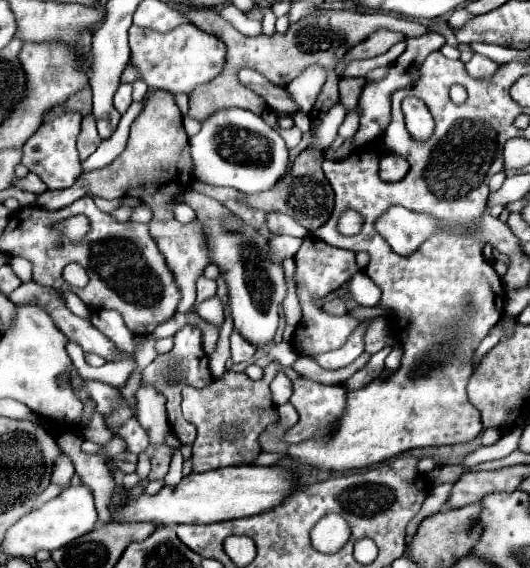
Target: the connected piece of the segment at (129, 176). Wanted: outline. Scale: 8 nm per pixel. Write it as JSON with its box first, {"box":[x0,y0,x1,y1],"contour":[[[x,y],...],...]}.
{"box":[37,91,211,313],"contour":[[[149,91],[147,103],[139,117],[131,125],[129,141],[125,151],[107,167],[93,169],[77,177],[77,181],[59,191],[45,191],[39,195],[37,205],[55,211],[61,207],[71,205],[79,197],[103,197],[103,199],[119,199],[119,197],[135,197],[145,199],[145,205],[153,211],[153,219],[149,223],[149,233],[155,239],[159,251],[163,253],[179,289],[181,289],[181,303],[179,311],[189,313],[195,305],[195,281],[203,273],[203,269],[211,263],[209,261],[209,245],[205,241],[205,233],[201,233],[201,223],[191,221],[187,225],[179,223],[173,215],[173,205],[177,203],[175,197],[181,195],[193,179],[193,161],[189,157],[189,141],[183,129],[183,119],[173,95],[165,91]]]}

